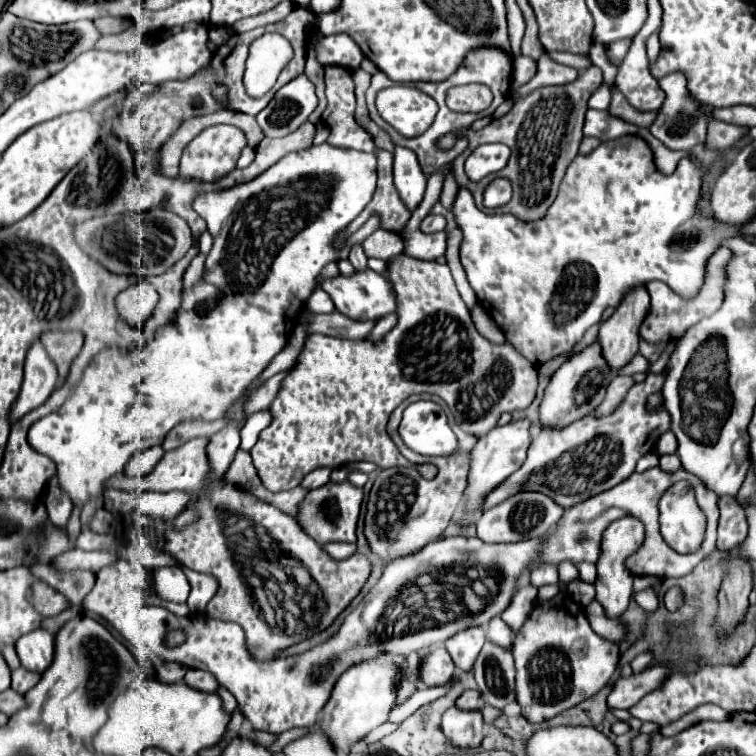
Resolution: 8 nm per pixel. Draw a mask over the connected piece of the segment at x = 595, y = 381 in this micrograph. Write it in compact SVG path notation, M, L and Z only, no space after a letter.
M590 343L582 351L572 353L552 375L550 385L546 387L544 399L540 403L540 421L544 427L564 427L576 419L582 419L590 415L606 395L606 389L610 381L616 375L612 375L612 367L604 363L604 355L600 351L600 343Z

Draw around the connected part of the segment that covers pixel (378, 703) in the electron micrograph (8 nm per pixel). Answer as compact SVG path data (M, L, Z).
M382 653L368 661L356 663L356 667L350 667L344 675L340 675L332 691L332 697L324 707L322 721L318 723L320 729L328 737L332 737L332 743L338 749L348 753L356 741L360 741L366 733L370 733L388 719L388 713L396 703L398 679L404 673L404 665L406 665L404 655Z

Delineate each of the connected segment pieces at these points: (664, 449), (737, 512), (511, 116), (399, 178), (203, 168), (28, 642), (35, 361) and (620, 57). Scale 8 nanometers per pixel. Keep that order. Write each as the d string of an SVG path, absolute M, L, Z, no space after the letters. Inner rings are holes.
M666 431L666 435L662 435L662 437L658 439L658 443L656 443L656 453L658 453L658 455L676 453L676 447L678 447L678 443L676 443L674 433L672 433L672 431Z
M722 495L718 499L720 521L718 521L718 549L732 551L736 549L748 535L748 523L744 509L736 501L736 497Z
M590 67L586 71L578 73L578 79L566 85L554 85L554 87L540 87L532 91L528 97L518 99L514 107L502 117L492 123L488 123L480 131L470 131L468 141L470 145L462 155L454 159L454 173L456 181L462 187L468 187L476 199L476 207L484 213L510 213L520 221L538 221L546 215L548 207L556 199L558 185L564 177L564 171L568 163L576 157L580 141L582 141L582 123L584 123L584 113L588 109L588 99L590 95L600 87L602 83L602 69L600 67ZM482 143L504 143L510 147L512 155L508 165L496 173L502 177L508 177L514 185L514 195L508 205L500 209L486 209L482 205L482 191L486 183L492 177L484 177L480 181L470 181L464 173L464 161L466 157Z
M396 145L394 149L394 185L404 201L404 205L414 211L426 191L426 175L418 165L416 153L406 147Z
M212 125L206 127L198 137L194 137L182 151L178 177L198 179L198 181L218 181L228 175L240 157L240 151L246 147L244 133L234 125Z
M46 629L32 631L32 635L22 635L16 641L16 651L28 671L44 673L54 659L54 635Z
M36 341L26 355L22 391L20 391L16 403L12 405L12 415L8 415L8 419L12 419L12 423L16 423L28 411L34 411L36 407L40 407L56 389L56 381L58 381L56 365L50 361L42 343Z
M620 41L620 43L610 43L610 45L604 45L604 51L606 51L606 57L612 65L620 67L620 63L624 61L624 55L628 53L628 41Z

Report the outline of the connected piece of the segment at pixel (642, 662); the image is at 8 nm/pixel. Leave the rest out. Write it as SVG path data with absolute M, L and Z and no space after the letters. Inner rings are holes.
M652 649L638 653L638 655L634 657L634 661L632 661L632 669L634 669L636 673L644 671L644 669L646 669L646 667L652 663L652 657L654 657L654 651L652 651Z

